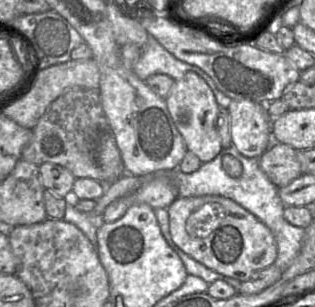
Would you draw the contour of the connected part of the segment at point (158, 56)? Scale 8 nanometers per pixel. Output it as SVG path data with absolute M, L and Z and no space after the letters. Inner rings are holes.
M150 35L146 45L141 47L141 49L142 56L133 70L139 79L145 81L153 74L165 74L173 80L178 80L186 73L194 72L210 87L218 106L228 109L232 100L217 88L214 81L203 70L177 59Z

